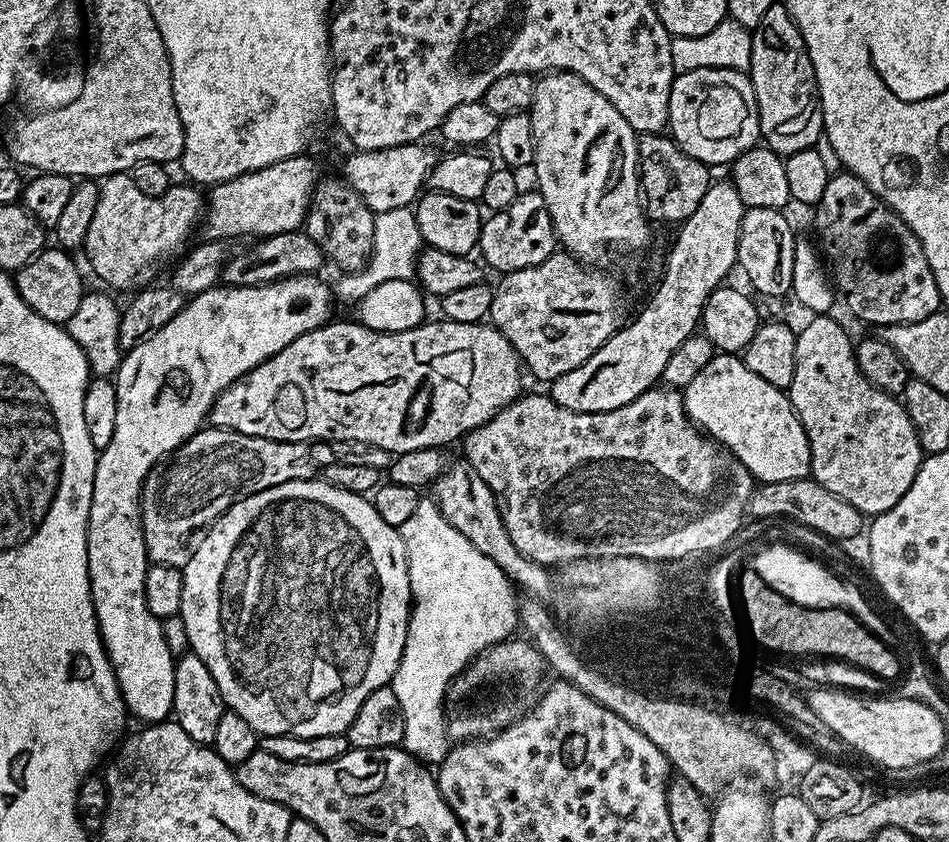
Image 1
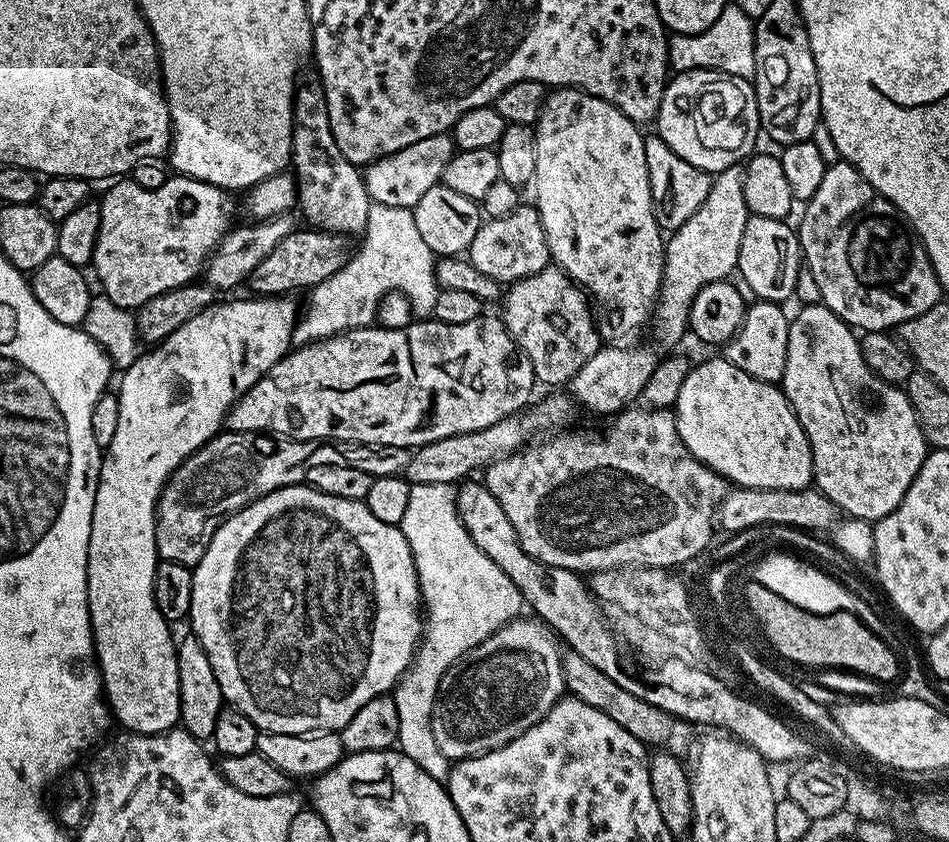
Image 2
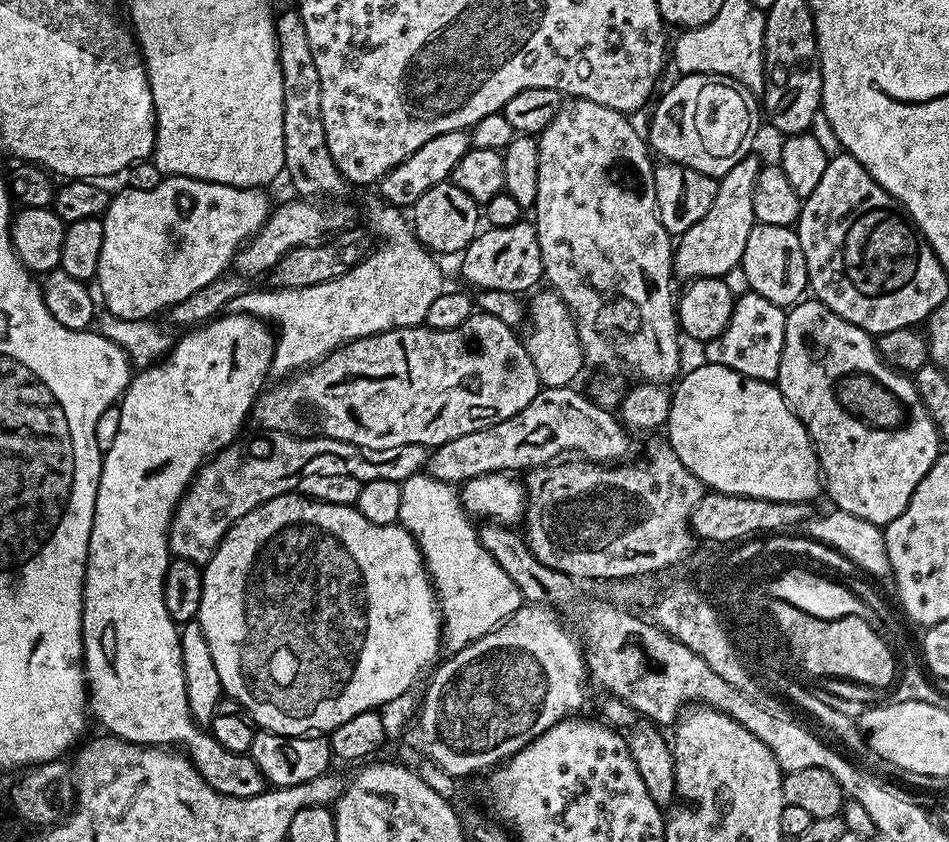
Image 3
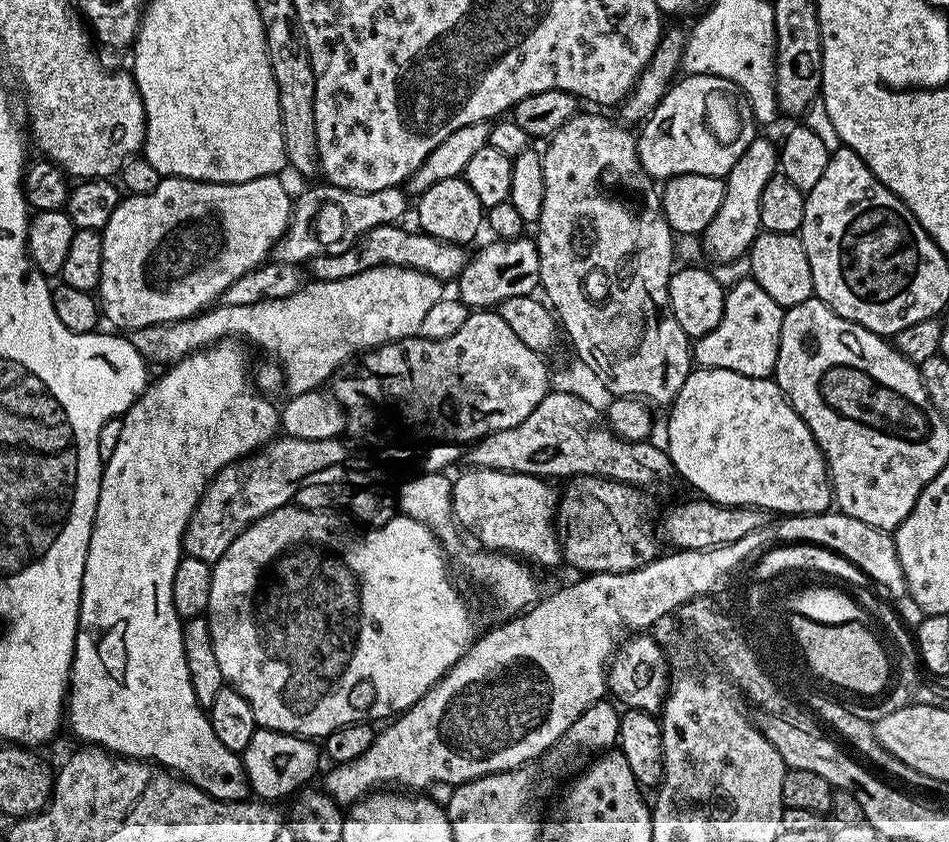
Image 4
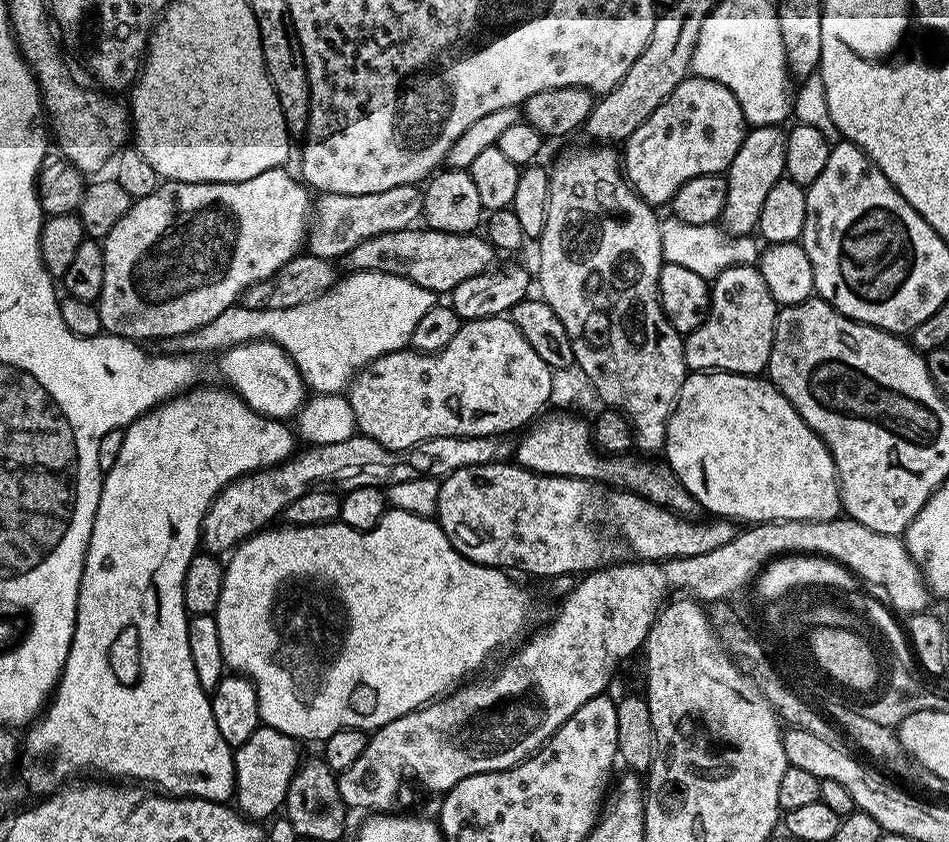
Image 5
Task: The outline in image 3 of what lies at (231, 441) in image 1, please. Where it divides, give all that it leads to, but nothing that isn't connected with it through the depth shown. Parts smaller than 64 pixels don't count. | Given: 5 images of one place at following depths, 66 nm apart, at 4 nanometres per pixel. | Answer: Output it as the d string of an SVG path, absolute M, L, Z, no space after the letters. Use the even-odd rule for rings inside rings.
M265 431L264 436L252 436L249 440L237 439L230 447L217 452L207 464L196 471L196 477L188 483L188 489L183 498L176 503L176 510L172 513L172 524L168 528L168 550L177 560L189 560L201 566L207 564L218 550L222 538L250 510L262 506L262 502L270 502L270 498L278 498L282 494L299 489L302 478L309 474L350 474L350 478L366 480L409 480L417 475L428 463L429 449L423 444L410 446L394 446L393 448L362 449L357 444L347 444L323 434L316 436L300 436L291 432Z

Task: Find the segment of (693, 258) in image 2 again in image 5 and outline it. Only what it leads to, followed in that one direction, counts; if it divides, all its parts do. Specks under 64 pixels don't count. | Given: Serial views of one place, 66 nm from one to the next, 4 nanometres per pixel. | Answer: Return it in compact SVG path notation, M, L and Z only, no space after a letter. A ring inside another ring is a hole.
M762 126L752 128L738 146L738 154L730 162L726 179L726 206L722 217L722 227L731 236L750 236L760 227L762 202L766 202L774 182L785 179L786 173L786 142L788 141L785 129L777 126Z

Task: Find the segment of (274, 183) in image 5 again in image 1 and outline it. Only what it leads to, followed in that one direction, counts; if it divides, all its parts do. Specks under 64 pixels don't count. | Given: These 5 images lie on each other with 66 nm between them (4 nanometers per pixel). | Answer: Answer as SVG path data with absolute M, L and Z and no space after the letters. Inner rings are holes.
M128 172L103 177L98 206L82 249L98 279L105 280L112 288L139 290L155 281L152 279L156 276L156 263L175 261L185 255L188 235L195 228L197 231L202 220L202 192L191 183L183 183L173 183L166 194L151 196L134 186Z

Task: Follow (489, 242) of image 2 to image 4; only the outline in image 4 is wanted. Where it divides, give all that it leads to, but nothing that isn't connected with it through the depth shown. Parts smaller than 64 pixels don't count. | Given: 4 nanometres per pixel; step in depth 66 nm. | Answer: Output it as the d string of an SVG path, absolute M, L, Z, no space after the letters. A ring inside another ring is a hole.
M527 235L517 240L491 241L477 256L473 255L455 281L455 295L469 310L492 310L506 298L531 296L540 288L540 255L535 239Z

